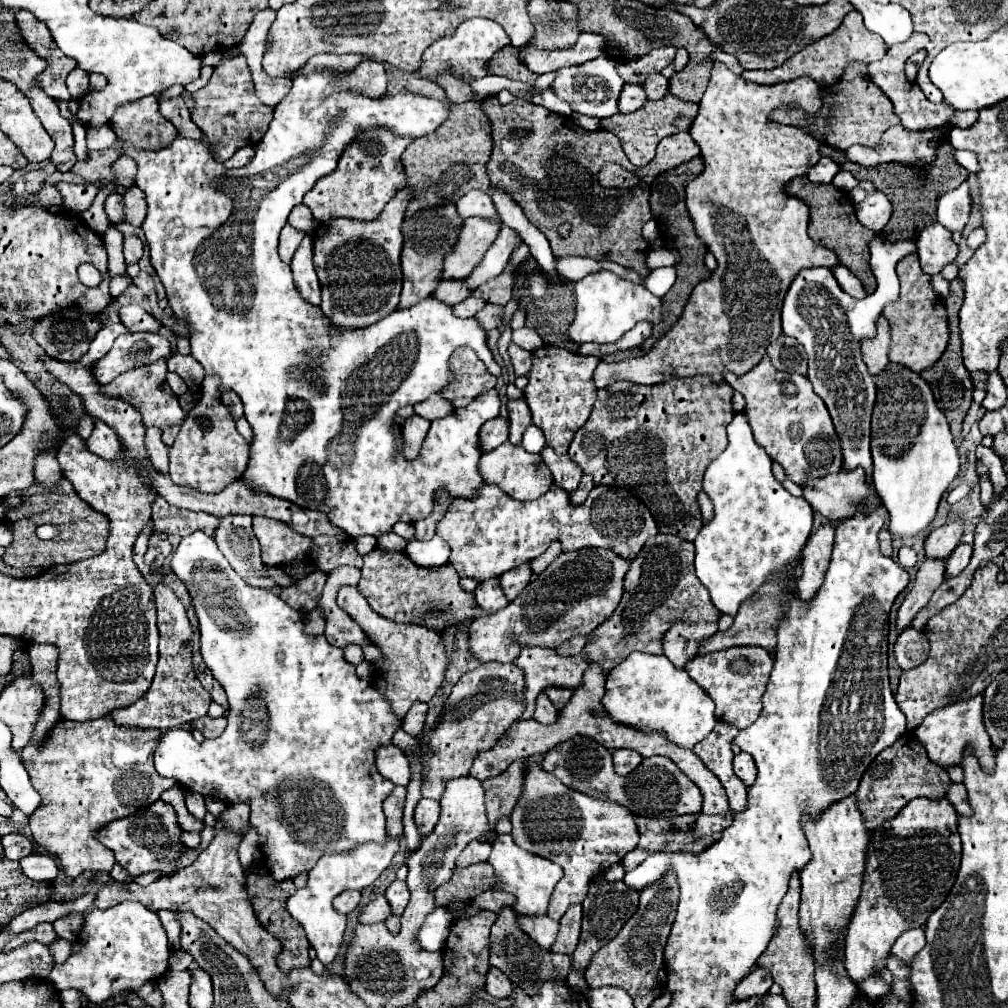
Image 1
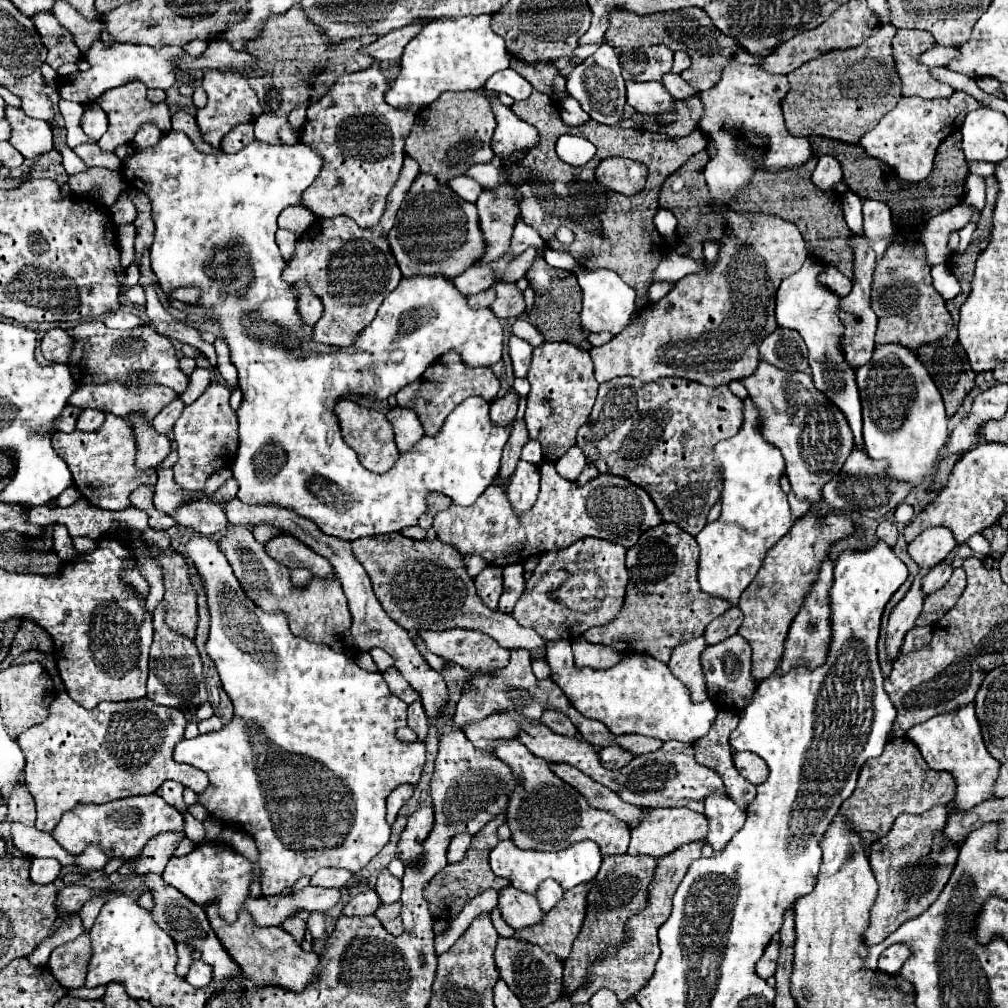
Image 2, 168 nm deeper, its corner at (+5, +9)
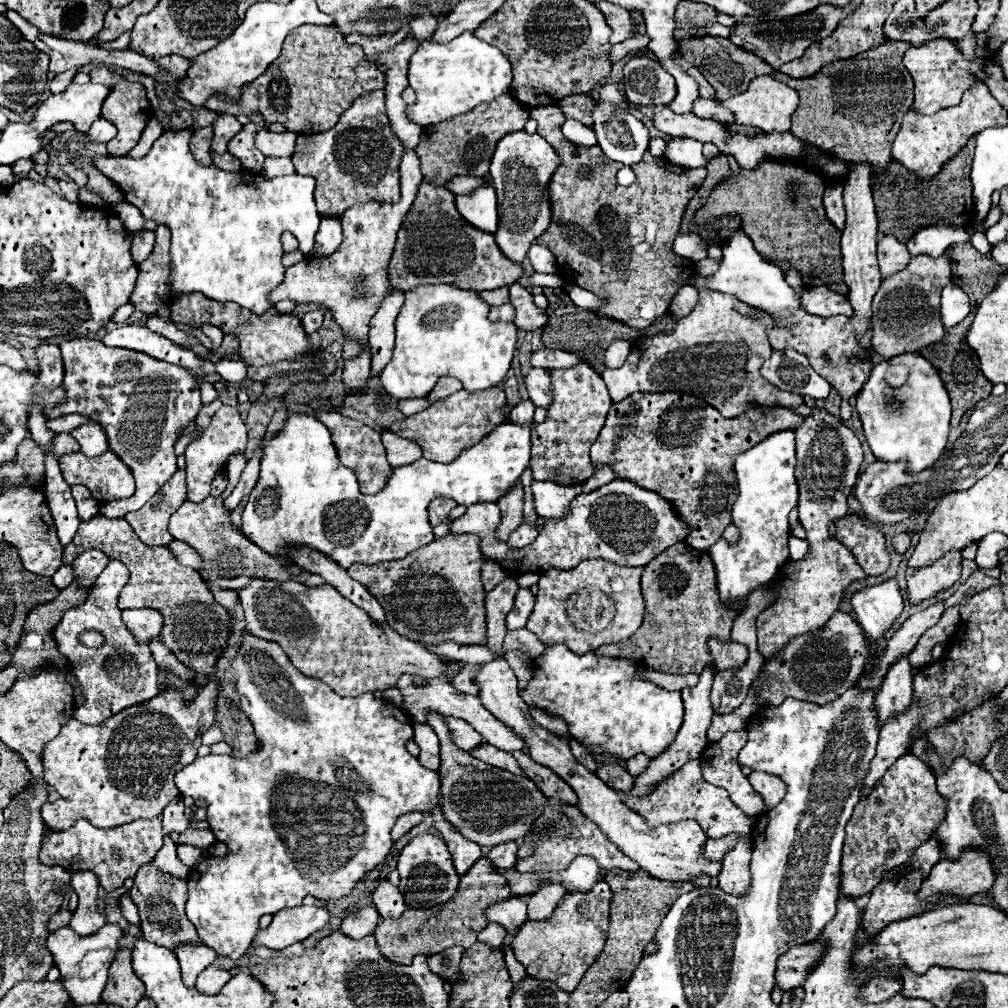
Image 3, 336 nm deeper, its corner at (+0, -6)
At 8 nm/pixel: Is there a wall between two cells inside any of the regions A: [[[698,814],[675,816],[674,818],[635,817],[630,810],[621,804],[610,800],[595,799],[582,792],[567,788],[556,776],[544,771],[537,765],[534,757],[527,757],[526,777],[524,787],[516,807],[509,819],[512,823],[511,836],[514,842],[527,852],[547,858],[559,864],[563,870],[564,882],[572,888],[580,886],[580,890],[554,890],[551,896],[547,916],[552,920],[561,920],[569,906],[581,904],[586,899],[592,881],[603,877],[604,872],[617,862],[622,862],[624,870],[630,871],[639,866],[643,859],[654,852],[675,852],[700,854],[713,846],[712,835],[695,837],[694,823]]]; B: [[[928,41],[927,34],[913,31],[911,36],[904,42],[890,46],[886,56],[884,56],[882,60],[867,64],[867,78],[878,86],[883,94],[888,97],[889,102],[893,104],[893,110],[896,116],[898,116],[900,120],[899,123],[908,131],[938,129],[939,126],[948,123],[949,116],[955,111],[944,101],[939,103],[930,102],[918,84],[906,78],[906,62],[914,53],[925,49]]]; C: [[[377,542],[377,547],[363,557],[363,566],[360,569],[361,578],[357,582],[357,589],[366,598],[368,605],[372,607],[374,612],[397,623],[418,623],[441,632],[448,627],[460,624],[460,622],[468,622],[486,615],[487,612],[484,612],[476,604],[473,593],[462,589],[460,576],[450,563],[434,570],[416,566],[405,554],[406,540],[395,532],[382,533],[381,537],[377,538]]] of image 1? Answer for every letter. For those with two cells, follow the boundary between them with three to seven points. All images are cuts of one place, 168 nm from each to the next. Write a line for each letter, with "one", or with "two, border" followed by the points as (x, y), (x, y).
A: two, border (635, 817), (638, 841), (621, 861)
B: one
C: two, border (377, 547), (385, 551), (404, 552)

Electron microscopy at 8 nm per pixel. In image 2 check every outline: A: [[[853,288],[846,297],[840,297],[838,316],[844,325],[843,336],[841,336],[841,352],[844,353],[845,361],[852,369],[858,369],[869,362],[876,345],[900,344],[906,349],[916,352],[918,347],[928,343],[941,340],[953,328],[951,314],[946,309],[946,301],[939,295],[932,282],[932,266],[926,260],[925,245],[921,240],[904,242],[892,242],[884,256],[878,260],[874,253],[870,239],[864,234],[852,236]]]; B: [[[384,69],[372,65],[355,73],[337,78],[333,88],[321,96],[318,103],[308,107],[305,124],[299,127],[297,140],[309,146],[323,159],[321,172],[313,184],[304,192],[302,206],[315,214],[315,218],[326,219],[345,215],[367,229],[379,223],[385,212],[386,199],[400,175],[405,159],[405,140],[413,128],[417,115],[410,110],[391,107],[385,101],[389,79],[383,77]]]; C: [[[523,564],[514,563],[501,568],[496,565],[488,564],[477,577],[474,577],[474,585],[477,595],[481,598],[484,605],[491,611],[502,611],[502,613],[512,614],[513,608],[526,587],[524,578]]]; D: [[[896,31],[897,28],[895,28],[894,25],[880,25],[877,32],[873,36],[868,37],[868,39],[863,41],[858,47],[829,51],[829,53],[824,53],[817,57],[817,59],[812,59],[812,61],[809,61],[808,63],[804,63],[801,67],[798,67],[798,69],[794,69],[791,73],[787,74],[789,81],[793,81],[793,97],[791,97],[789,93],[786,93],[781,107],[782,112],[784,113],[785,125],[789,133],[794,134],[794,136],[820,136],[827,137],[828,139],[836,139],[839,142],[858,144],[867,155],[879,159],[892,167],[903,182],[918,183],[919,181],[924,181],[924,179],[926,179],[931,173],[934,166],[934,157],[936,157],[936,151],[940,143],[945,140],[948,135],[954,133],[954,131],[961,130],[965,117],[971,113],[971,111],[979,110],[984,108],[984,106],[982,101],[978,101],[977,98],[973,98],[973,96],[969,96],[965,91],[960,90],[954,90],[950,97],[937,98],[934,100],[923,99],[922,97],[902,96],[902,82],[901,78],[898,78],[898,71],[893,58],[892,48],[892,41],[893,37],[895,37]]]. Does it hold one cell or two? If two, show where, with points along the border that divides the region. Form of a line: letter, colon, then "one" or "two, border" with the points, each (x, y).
A: two, border (878, 260), (871, 277), (869, 297), (870, 307), (877, 320), (873, 338), (876, 344)
B: one
C: two, border (503, 568), (503, 589), (498, 599), (498, 609)
D: two, border (901, 95), (895, 106), (858, 143)

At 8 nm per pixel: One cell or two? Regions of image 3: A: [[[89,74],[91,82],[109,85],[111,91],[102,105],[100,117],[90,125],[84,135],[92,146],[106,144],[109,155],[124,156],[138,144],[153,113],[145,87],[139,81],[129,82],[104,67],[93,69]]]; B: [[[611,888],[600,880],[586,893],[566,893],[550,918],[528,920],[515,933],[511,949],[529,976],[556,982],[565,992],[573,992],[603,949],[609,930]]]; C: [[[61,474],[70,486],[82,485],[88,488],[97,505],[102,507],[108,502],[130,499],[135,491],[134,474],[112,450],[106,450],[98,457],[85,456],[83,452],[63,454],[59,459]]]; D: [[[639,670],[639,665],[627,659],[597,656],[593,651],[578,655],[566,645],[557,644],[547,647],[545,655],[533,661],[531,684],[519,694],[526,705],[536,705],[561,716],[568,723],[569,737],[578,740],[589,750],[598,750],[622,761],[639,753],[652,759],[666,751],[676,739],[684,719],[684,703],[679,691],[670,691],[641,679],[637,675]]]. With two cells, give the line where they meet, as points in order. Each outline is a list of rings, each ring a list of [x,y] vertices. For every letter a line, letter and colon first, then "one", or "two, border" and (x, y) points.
A: two, border (100, 116), (107, 119), (116, 129), (115, 135), (105, 143)
B: one
C: one
D: one

